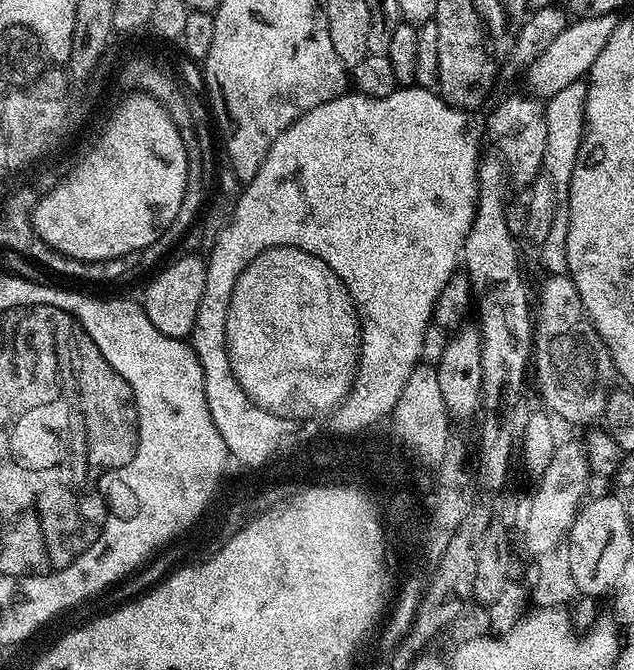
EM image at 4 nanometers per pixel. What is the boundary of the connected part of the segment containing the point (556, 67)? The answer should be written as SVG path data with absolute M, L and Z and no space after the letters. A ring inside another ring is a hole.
M606 12L598 16L585 15L582 20L573 19L562 30L562 34L547 46L544 53L527 65L528 88L527 91L536 98L547 98L558 94L558 90L566 90L570 82L584 80L588 71L594 66L598 54L610 42L610 34L614 34L618 20L613 13Z

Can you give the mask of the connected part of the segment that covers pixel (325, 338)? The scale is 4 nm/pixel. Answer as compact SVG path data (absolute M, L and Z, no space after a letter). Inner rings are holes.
M285 244L276 245L262 251L261 254L255 256L238 276L235 283L234 291L231 294L230 309L227 311L226 318L226 344L227 357L230 358L230 368L234 369L238 380L242 382L242 386L264 406L278 410L278 412L298 412L298 414L310 414L310 412L318 412L328 408L348 386L350 374L352 374L352 364L354 364L354 352L356 352L356 331L360 328L359 316L353 300L346 290L345 284L326 262L312 255L308 251L302 250L300 247L286 246Z

